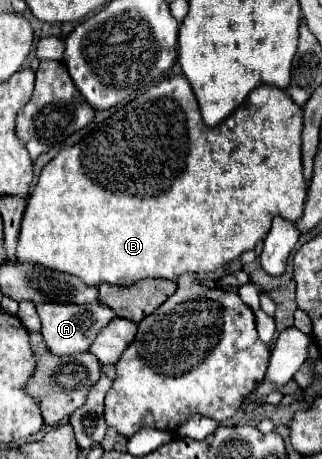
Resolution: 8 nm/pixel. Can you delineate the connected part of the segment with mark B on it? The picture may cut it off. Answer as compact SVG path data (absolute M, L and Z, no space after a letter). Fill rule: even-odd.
M166 76L158 84L154 84L144 94L136 96L132 102L116 110L108 120L104 120L96 130L92 130L78 144L64 148L58 152L54 160L50 160L40 178L28 196L28 206L20 224L16 258L20 262L44 266L48 270L58 270L66 274L78 276L88 286L100 286L102 282L116 286L132 286L144 278L164 278L176 280L180 274L208 274L216 268L236 260L242 252L254 250L258 242L262 242L270 230L272 218L282 216L290 222L296 222L304 212L306 188L302 178L302 128L304 128L304 110L298 106L286 90L278 86L258 86L250 92L246 102L236 108L220 126L206 126L198 108L198 100L194 96L192 86L184 76Z

